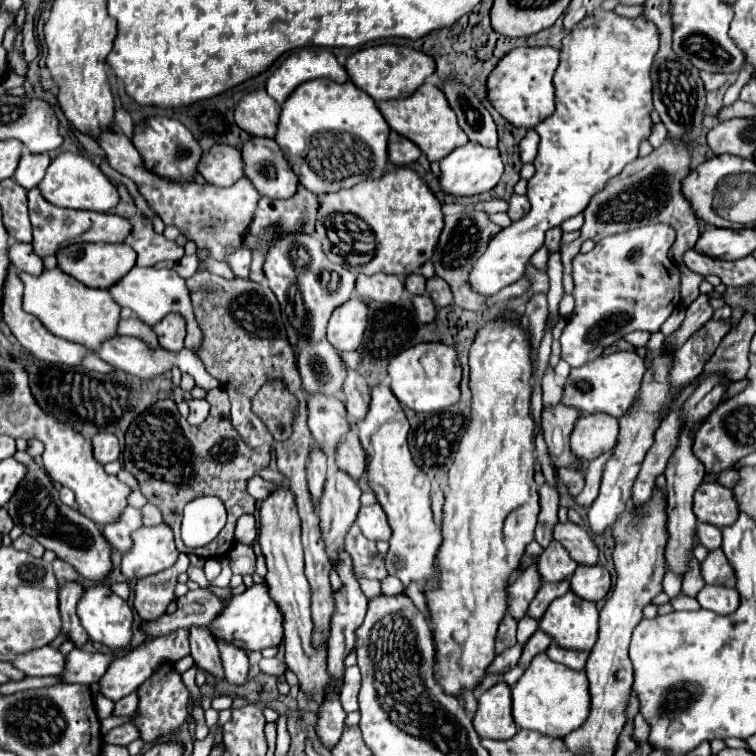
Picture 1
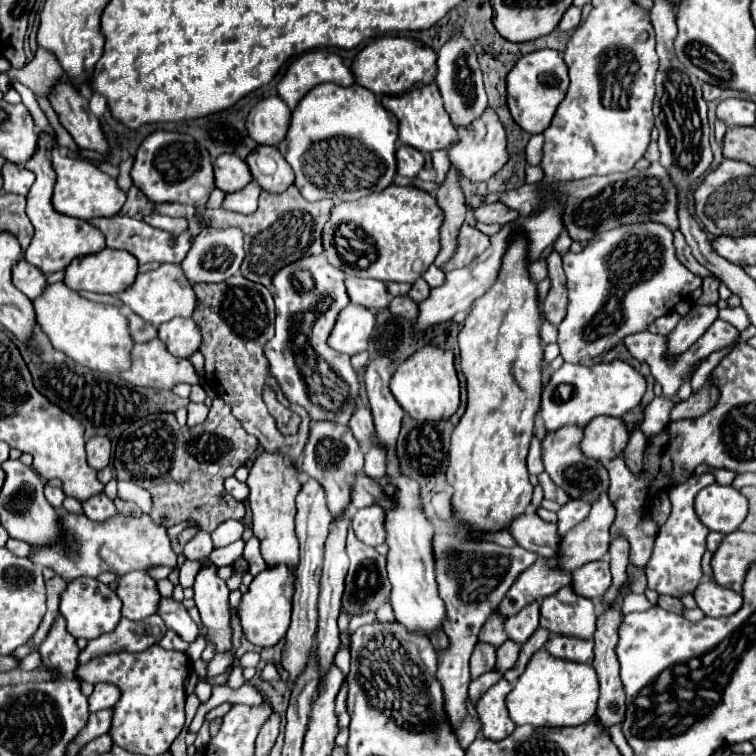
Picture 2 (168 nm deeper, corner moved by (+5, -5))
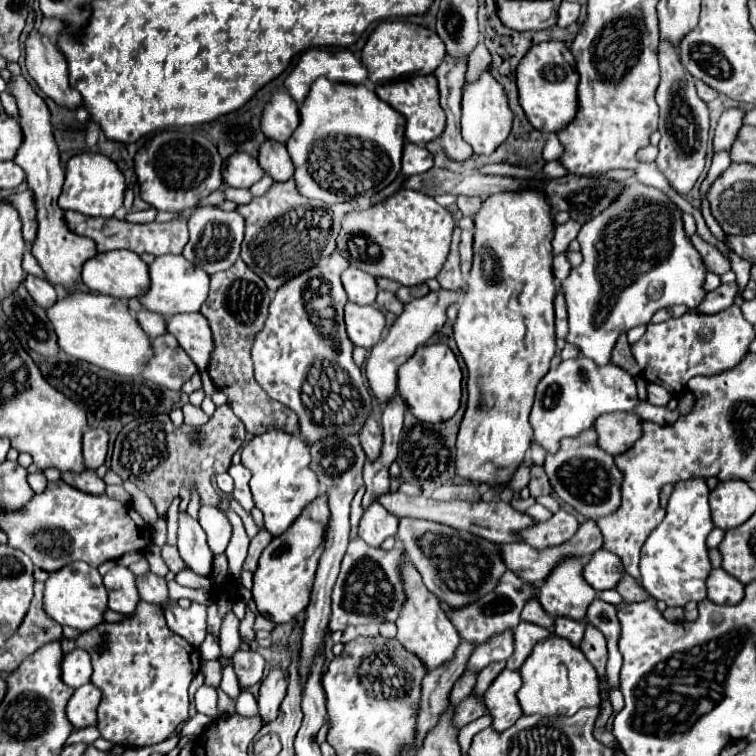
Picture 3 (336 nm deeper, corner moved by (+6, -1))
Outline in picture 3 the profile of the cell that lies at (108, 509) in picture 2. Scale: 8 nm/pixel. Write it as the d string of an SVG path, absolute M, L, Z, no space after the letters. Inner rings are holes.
M84 469L80 473L76 473L76 471L62 473L62 481L66 481L68 485L72 485L72 487L76 487L80 491L92 493L92 495L104 493L104 481L96 475L94 469Z

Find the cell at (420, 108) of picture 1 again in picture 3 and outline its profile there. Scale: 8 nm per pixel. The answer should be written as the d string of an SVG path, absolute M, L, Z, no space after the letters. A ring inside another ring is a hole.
M410 75L404 79L398 79L394 83L376 85L374 89L382 101L392 105L396 111L400 111L406 117L406 139L416 145L426 145L428 141L434 141L442 135L446 117L438 101L438 83L434 75Z

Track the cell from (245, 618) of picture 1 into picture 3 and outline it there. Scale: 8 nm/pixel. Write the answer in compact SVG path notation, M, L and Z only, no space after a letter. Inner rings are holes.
M318 495L306 505L306 511L298 515L294 527L274 537L270 545L262 551L258 569L254 573L254 601L258 611L272 619L276 625L290 623L300 613L304 613L306 603L310 603L310 591L322 555L322 535L326 535L326 523L330 521L330 509L326 507L326 495Z

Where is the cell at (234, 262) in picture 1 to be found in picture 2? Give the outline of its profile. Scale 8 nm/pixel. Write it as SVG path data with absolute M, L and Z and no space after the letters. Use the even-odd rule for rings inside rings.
M205 227L193 241L187 257L183 259L181 267L183 273L187 275L187 279L191 283L221 283L227 281L231 275L235 275L243 263L243 233L237 227L229 227L229 229L213 229L213 227Z

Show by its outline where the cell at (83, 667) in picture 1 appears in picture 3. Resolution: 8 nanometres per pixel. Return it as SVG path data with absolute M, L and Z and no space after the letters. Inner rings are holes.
M138 601L138 607L132 615L118 623L100 623L94 631L82 631L76 639L60 639L62 649L86 649L92 659L92 679L100 691L102 699L98 705L98 731L104 739L122 747L144 747L166 741L180 723L186 723L188 717L188 685L200 669L200 653L186 639L168 629L162 615L162 607L156 603Z

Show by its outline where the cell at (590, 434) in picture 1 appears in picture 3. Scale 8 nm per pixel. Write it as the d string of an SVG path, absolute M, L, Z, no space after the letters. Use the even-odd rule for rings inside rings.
M604 413L598 417L594 427L598 431L598 445L610 455L620 455L642 437L642 419L636 413Z

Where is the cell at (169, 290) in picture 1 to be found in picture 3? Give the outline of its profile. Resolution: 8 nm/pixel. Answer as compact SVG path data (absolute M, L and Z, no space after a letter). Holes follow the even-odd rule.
M182 255L156 257L154 263L150 265L150 279L152 279L152 287L144 297L140 297L140 303L146 309L160 313L164 317L200 311L202 303L206 301L208 285L210 285L210 275L200 267L192 267L192 263L186 261Z

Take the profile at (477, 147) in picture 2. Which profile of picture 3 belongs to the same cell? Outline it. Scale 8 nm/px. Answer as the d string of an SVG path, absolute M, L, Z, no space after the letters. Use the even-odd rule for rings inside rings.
M490 65L472 83L464 83L462 89L462 137L472 145L474 153L490 155L500 143L506 141L512 129L512 111L508 107L508 95L504 87L490 75Z

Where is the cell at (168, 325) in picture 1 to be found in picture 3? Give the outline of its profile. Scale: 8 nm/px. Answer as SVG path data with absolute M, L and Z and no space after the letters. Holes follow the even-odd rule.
M180 313L168 319L168 333L172 333L188 357L196 363L198 371L204 373L214 351L212 329L200 313Z

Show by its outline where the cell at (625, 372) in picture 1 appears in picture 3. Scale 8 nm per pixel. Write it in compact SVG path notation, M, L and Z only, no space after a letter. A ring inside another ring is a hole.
M586 357L562 361L558 367L550 369L538 383L536 401L530 413L530 425L534 429L532 443L540 445L546 453L554 453L560 447L560 439L580 435L594 427L594 421L602 413L612 411L634 411L638 405L636 383L628 371L608 363L598 367Z

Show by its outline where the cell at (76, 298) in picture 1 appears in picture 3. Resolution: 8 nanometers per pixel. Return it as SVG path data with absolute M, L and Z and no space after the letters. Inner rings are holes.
M76 291L60 297L58 303L48 309L48 319L54 325L62 351L112 373L124 377L140 375L150 361L150 355L154 355L150 337L142 331L140 323L132 317L126 301L122 299Z

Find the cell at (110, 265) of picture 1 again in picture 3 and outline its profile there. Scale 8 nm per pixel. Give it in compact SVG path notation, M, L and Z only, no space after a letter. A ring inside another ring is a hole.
M130 251L96 255L84 265L82 281L92 291L116 299L142 297L150 289L148 265Z

